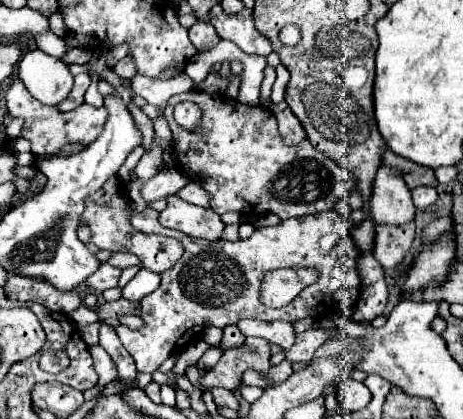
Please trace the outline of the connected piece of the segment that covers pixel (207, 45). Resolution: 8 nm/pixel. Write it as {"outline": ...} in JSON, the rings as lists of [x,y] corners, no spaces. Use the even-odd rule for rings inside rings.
{"outline":[[[197,20],[191,28],[189,28],[189,38],[193,42],[193,46],[199,50],[199,52],[205,52],[205,50],[211,50],[217,46],[217,42],[221,40],[217,30],[213,28],[211,22],[203,22],[203,20]]]}

